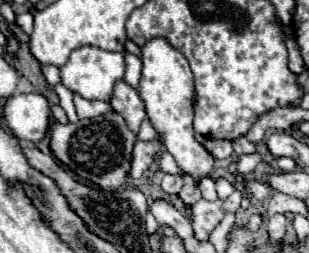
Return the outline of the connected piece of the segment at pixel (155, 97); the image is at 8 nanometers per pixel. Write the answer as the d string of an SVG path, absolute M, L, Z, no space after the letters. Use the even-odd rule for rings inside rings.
M163 37L149 39L141 47L141 81L139 81L139 95L145 103L147 117L151 119L153 127L163 139L165 149L175 157L179 167L185 173L201 179L213 171L215 157L195 141L193 137L193 73L189 69L187 59Z

